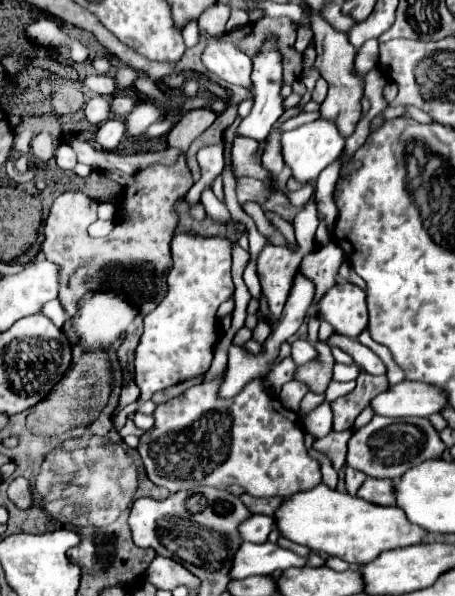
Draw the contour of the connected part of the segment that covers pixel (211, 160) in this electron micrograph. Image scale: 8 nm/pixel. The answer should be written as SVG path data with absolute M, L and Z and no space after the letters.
M204 146L198 152L198 164L202 168L202 178L192 186L188 192L188 202L198 202L200 194L206 186L212 184L212 180L224 170L224 156L222 156L222 146Z

